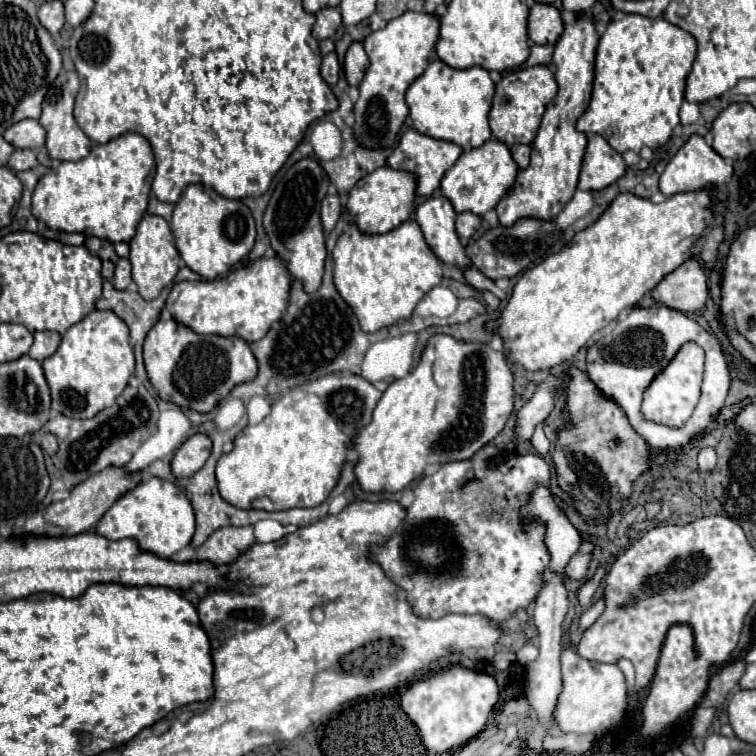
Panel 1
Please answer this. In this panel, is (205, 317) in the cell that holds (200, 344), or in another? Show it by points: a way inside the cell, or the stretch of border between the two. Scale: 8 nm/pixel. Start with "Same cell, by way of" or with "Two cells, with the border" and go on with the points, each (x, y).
Two cells, with the border (168, 314), (173, 316), (175, 321), (183, 323), (189, 329), (193, 329), (195, 333), (222, 335), (225, 337), (236, 335), (242, 338)

